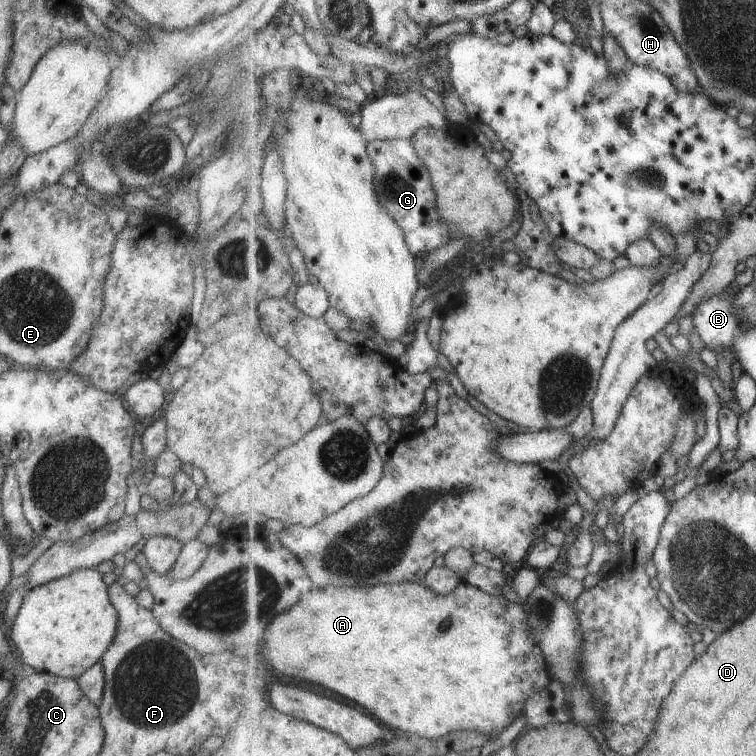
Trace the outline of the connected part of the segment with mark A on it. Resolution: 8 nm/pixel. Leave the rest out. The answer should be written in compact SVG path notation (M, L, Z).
M410 581L355 588L335 586L314 588L311 592L304 594L297 605L289 610L287 616L283 612L275 618L266 632L265 646L261 654L265 656L267 667L273 669L275 676L286 676L287 679L287 674L289 674L293 676L293 679L301 678L301 680L307 680L337 692L342 697L353 700L361 707L368 709L386 728L392 727L402 733L427 739L443 739L455 731L477 731L487 736L494 736L515 722L515 718L521 715L527 698L554 686L546 659L543 658L543 652L531 636L531 626L529 626L524 606L525 604L519 604L519 602L509 602L504 596L489 594L466 582L459 584L456 590L447 595L439 594L433 588Z

